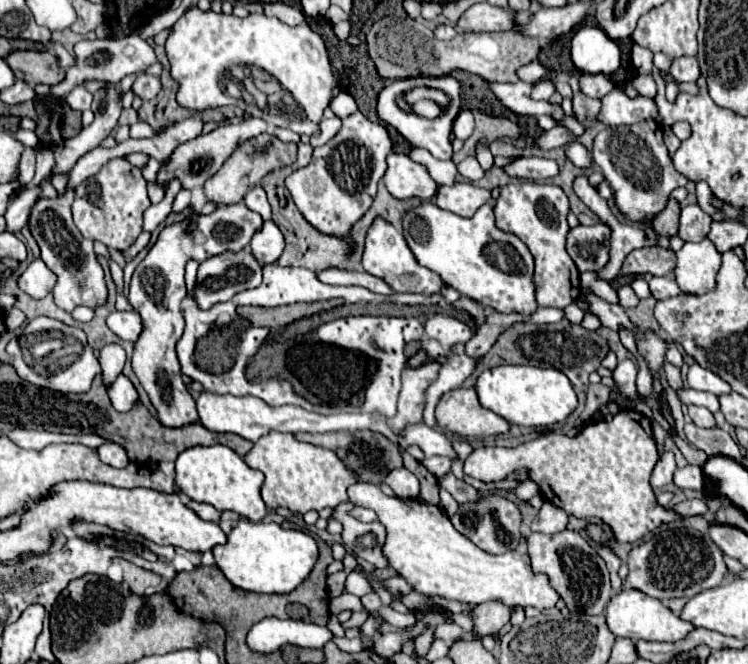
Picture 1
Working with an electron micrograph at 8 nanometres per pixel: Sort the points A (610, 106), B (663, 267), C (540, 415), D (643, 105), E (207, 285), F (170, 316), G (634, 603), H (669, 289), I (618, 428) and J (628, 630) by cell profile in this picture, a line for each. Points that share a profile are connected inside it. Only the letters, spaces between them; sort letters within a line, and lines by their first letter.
A D
B
C
E
F
G J
H
I

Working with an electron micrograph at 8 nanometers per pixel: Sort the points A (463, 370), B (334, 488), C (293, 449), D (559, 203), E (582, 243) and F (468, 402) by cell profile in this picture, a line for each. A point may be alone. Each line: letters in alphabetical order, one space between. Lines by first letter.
A
B C
D
E
F

